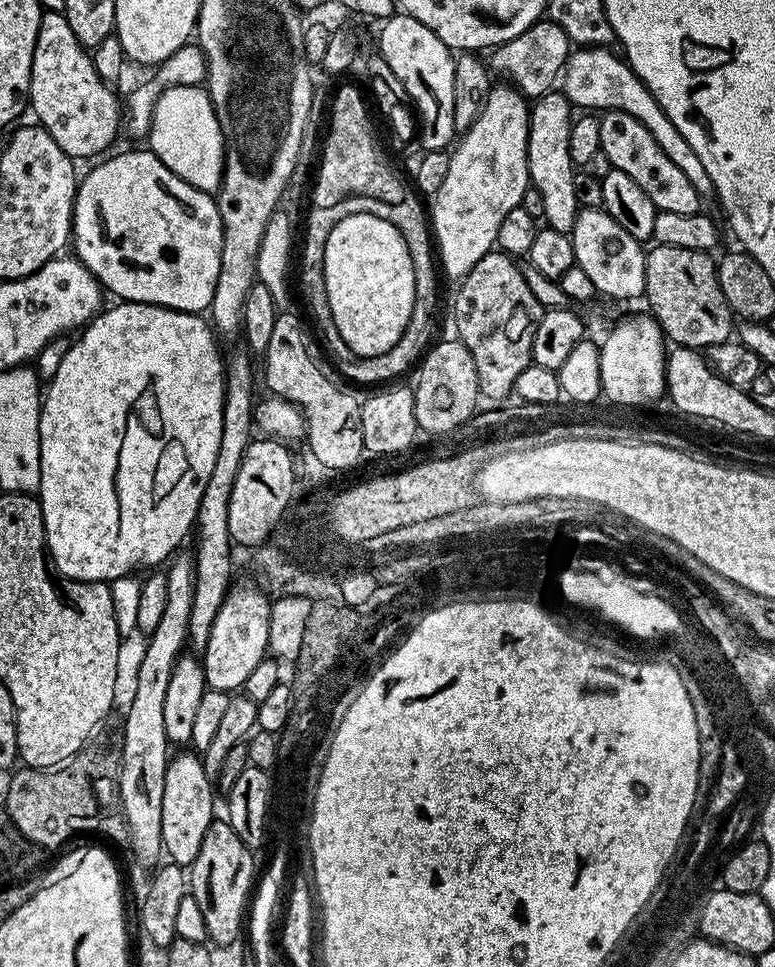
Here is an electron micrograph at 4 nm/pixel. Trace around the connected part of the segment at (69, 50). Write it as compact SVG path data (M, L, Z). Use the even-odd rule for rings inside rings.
M45 11L34 46L28 87L30 108L36 111L35 119L40 127L51 134L67 156L99 157L109 151L107 148L116 140L116 131L122 128L122 100L112 91L98 74L89 49L81 45L70 30L63 11Z

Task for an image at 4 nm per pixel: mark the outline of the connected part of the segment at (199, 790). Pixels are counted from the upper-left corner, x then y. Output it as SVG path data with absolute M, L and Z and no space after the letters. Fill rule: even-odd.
M180 750L166 766L166 790L162 790L162 848L171 863L190 866L202 850L202 838L212 824L213 777L206 774L203 759L195 751Z

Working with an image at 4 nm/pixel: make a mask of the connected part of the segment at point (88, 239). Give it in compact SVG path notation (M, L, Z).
M151 150L111 156L104 158L109 160L101 159L93 172L85 176L83 173L76 189L76 201L72 203L75 244L77 240L75 258L121 301L161 304L164 308L197 314L211 309L224 241L224 227L215 199L201 188L173 176Z

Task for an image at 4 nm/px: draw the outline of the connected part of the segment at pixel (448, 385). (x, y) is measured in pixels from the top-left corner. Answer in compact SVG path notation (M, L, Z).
M458 338L437 341L425 353L418 368L418 382L414 384L414 414L417 427L424 433L444 434L467 423L480 402L477 367L473 355Z

